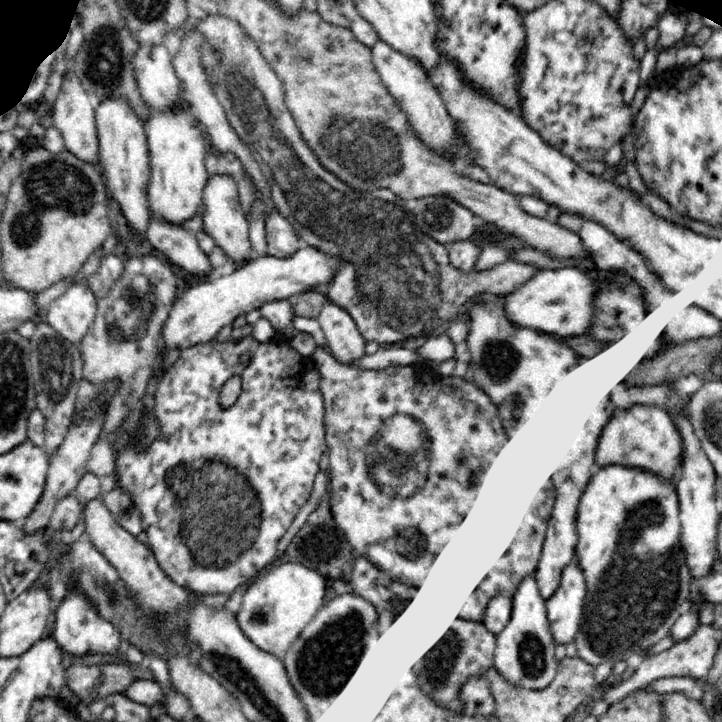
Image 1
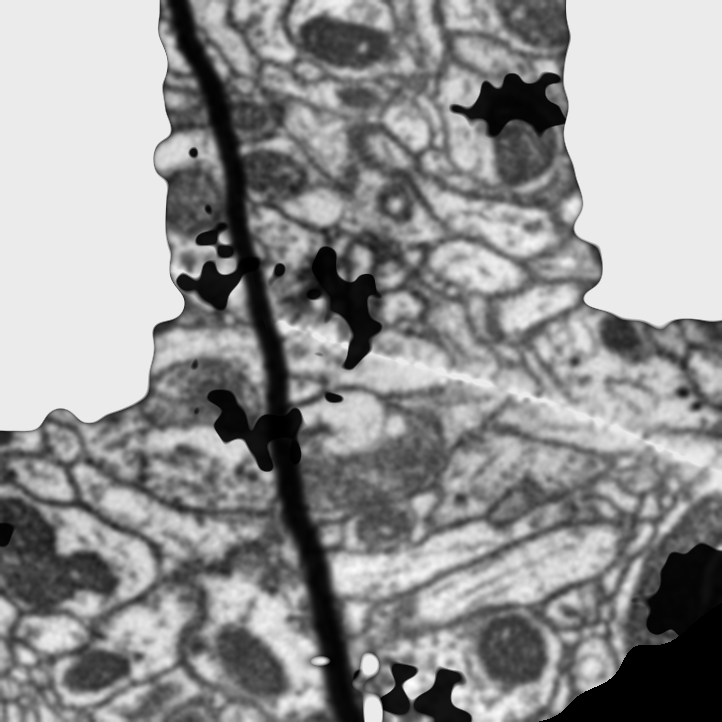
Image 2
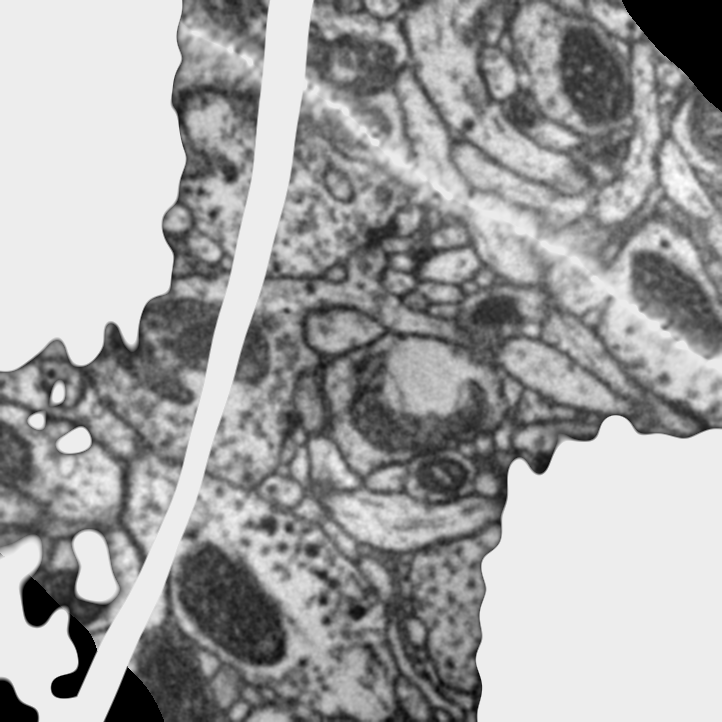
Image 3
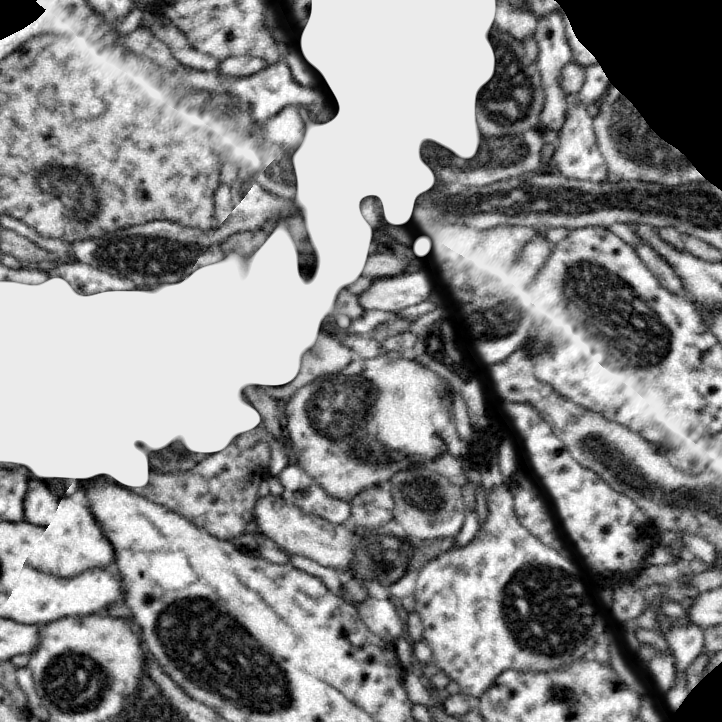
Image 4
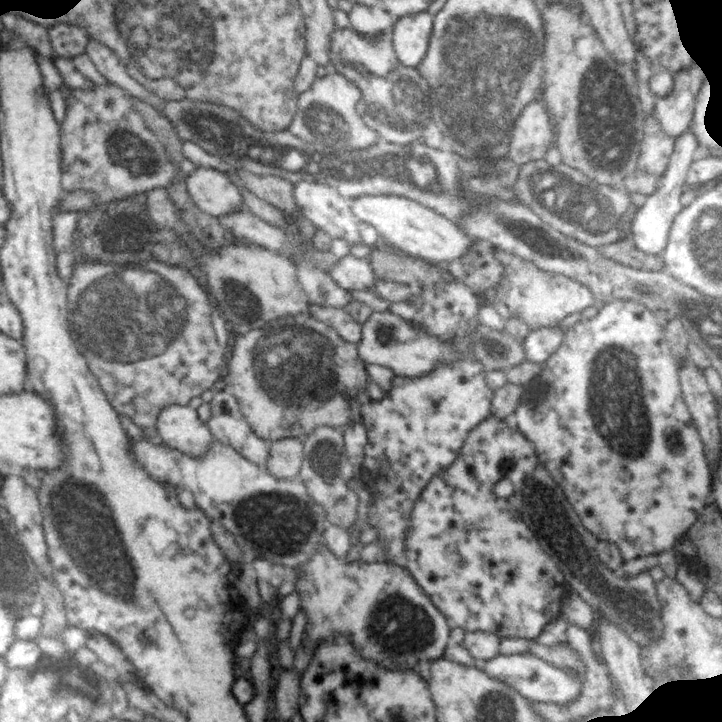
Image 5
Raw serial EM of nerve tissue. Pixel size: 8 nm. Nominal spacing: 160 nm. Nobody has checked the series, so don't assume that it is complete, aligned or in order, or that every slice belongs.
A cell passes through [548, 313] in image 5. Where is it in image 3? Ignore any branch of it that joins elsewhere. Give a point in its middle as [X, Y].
[562, 211]

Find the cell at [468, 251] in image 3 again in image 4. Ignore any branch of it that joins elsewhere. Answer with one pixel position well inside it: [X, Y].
[394, 294]

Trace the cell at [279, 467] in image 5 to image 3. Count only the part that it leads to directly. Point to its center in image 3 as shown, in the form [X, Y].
[389, 478]

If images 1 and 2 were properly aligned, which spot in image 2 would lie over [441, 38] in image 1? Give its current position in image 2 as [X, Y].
[577, 572]

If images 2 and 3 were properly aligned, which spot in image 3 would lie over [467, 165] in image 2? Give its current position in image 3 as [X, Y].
[543, 124]

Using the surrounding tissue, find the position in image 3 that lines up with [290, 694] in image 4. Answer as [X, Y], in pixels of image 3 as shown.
[284, 644]

